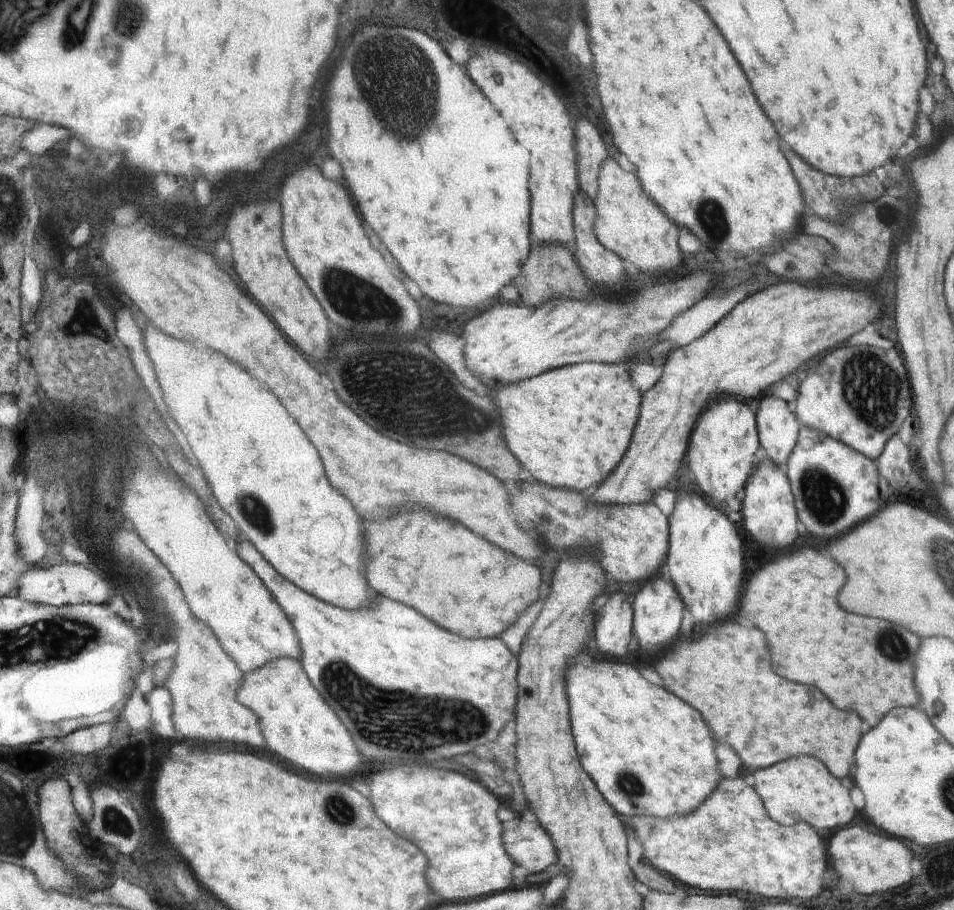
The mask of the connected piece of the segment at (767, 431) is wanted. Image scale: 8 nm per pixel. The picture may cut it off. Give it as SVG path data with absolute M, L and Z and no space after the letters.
M768 392L758 403L760 405L758 414L760 446L764 448L770 461L777 465L786 464L799 440L798 430L801 428L796 422L796 416L788 410L783 398L768 395Z

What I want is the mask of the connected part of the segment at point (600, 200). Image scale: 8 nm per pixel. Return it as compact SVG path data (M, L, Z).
M608 158L600 171L599 193L596 197L596 224L595 232L599 242L607 250L619 255L620 258L628 260L634 269L638 269L646 274L668 274L682 262L682 254L678 248L678 230L671 218L658 206L648 194L644 194L643 186L632 172L624 172L612 158Z

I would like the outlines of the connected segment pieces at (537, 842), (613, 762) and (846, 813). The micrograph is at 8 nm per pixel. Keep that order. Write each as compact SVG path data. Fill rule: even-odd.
M521 816L506 821L504 846L515 860L516 866L526 868L529 874L545 870L558 862L556 846L538 821L526 822Z
M585 657L566 670L566 682L579 758L584 770L591 775L616 813L623 814L625 818L672 818L674 814L692 812L700 802L706 802L712 796L722 780L714 754L714 740L700 714L678 695L650 684L628 664Z
M799 756L778 762L770 768L760 768L754 772L754 790L763 800L767 814L776 823L791 826L798 822L806 822L816 830L834 830L836 826L844 828L856 816L856 808L850 800L848 790L840 786L840 782L828 774L826 764L811 756Z

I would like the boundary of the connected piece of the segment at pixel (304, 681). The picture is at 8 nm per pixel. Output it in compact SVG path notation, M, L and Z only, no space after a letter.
M276 658L260 666L260 670L244 674L244 686L240 686L236 698L258 714L260 726L264 726L264 738L268 738L268 748L296 768L316 776L344 778L362 764L362 754L356 750L348 730L310 684L298 661Z

